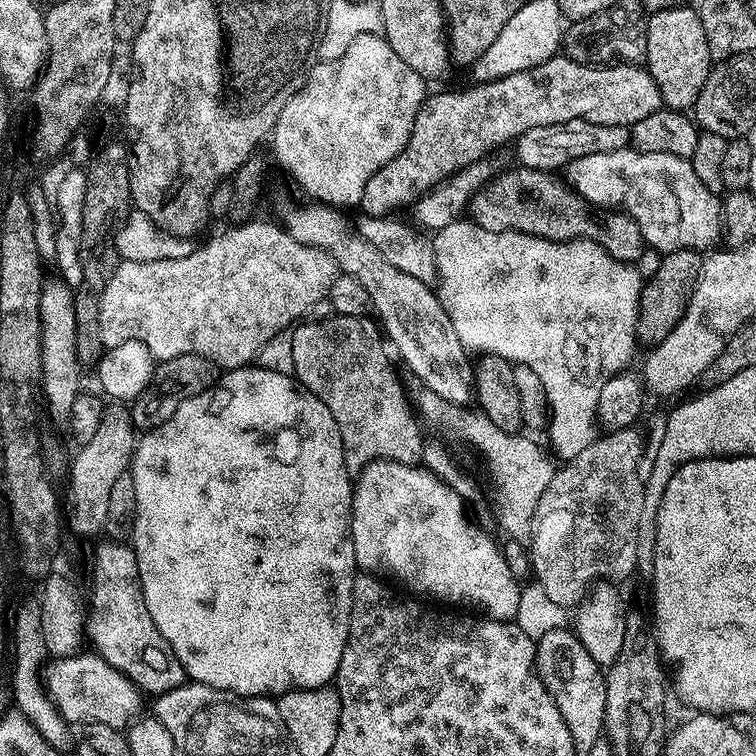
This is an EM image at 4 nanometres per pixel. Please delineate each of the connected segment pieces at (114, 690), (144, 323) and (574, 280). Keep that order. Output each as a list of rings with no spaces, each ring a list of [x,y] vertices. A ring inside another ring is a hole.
[[[82,652],[68,658],[51,661],[44,670],[44,681],[51,700],[67,723],[82,722],[81,724],[97,723],[114,726],[118,729],[129,727],[140,715],[143,693],[136,684],[114,667],[110,666],[99,653]]]
[[[256,218],[251,222],[229,227],[229,232],[224,232],[221,236],[216,236],[213,240],[206,241],[201,248],[200,245],[193,247],[192,252],[186,254],[186,258],[170,258],[162,262],[130,262],[129,260],[121,260],[120,265],[114,270],[114,278],[110,278],[110,282],[106,282],[106,290],[102,290],[102,310],[98,310],[98,326],[102,326],[102,342],[105,349],[122,346],[122,342],[137,340],[146,345],[150,350],[152,359],[157,362],[178,358],[182,354],[198,354],[202,358],[212,361],[217,369],[220,370],[231,370],[251,365],[257,359],[263,347],[272,338],[284,329],[291,329],[297,321],[311,313],[308,311],[319,300],[323,301],[327,297],[330,286],[338,275],[336,261],[332,259],[330,254],[326,254],[314,246],[306,246],[302,242],[298,242],[288,233],[287,228],[279,223],[276,224],[267,224],[266,221]]]
[[[457,218],[432,236],[432,245],[436,251],[436,279],[438,295],[450,322],[454,322],[454,330],[458,330],[458,338],[469,353],[486,356],[501,356],[511,360],[513,365],[525,364],[542,378],[544,388],[552,388],[552,384],[580,384],[580,408],[596,408],[598,390],[606,386],[610,378],[621,375],[624,368],[632,360],[632,351],[638,348],[636,339],[636,318],[640,309],[640,289],[642,275],[635,263],[619,260],[608,253],[596,240],[579,238],[576,240],[548,240],[545,236],[533,236],[526,232],[495,232],[482,230],[482,226],[473,224],[471,219]]]

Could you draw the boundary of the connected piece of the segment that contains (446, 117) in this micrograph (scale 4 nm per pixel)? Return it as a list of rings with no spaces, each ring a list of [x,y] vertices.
[[[557,54],[552,59],[534,66],[530,70],[515,72],[509,76],[497,76],[494,80],[476,82],[473,88],[464,88],[461,92],[436,92],[427,97],[414,118],[414,130],[410,142],[401,152],[362,190],[359,207],[365,216],[392,216],[399,208],[408,208],[425,199],[433,188],[449,180],[456,172],[474,162],[491,157],[495,148],[503,144],[511,145],[526,130],[534,126],[554,126],[571,120],[598,122],[598,126],[622,126],[628,128],[642,122],[642,118],[659,112],[662,107],[660,91],[647,67],[617,62],[611,66],[579,64],[569,56]]]

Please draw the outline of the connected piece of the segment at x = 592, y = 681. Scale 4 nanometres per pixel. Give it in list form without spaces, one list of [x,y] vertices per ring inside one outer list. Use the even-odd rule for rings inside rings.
[[[562,627],[550,630],[536,640],[536,671],[554,698],[572,735],[577,753],[582,754],[602,738],[606,714],[605,673],[594,662],[575,631]]]

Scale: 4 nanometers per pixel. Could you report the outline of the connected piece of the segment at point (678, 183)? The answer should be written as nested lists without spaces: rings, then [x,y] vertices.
[[[629,146],[610,154],[586,154],[566,169],[567,181],[593,206],[620,207],[638,222],[645,245],[667,254],[678,250],[712,250],[722,240],[722,200],[694,174],[691,159],[674,154],[638,152]]]

